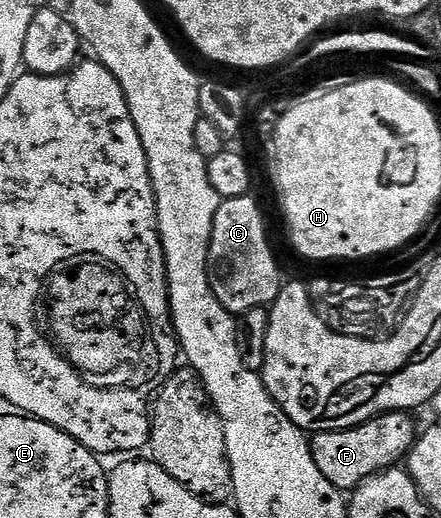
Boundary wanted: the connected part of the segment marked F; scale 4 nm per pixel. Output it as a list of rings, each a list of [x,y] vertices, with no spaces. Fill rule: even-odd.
[[[387,411],[351,429],[318,431],[309,440],[309,452],[315,457],[315,465],[319,465],[319,473],[342,493],[349,493],[380,471],[398,466],[408,456],[419,438],[419,427],[413,424],[413,418],[404,411]]]

